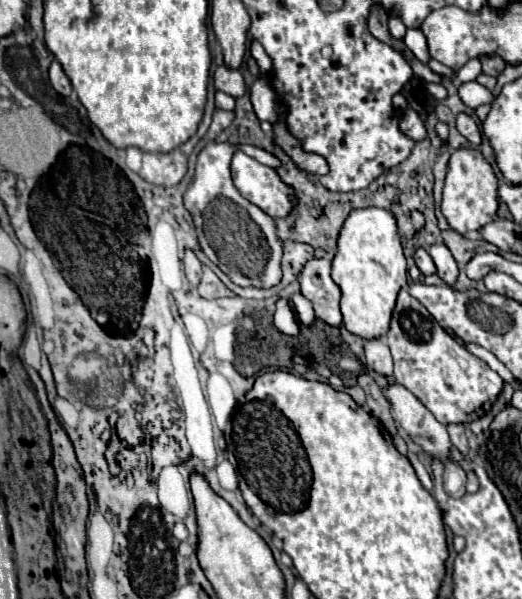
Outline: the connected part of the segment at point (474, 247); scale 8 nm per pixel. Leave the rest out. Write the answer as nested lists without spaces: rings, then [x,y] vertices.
[[[453,230],[443,232],[443,242],[451,250],[451,254],[453,254],[453,258],[457,260],[459,266],[465,266],[479,252],[493,250],[493,246],[489,242],[485,242],[481,238],[465,238],[465,236],[461,236]]]

